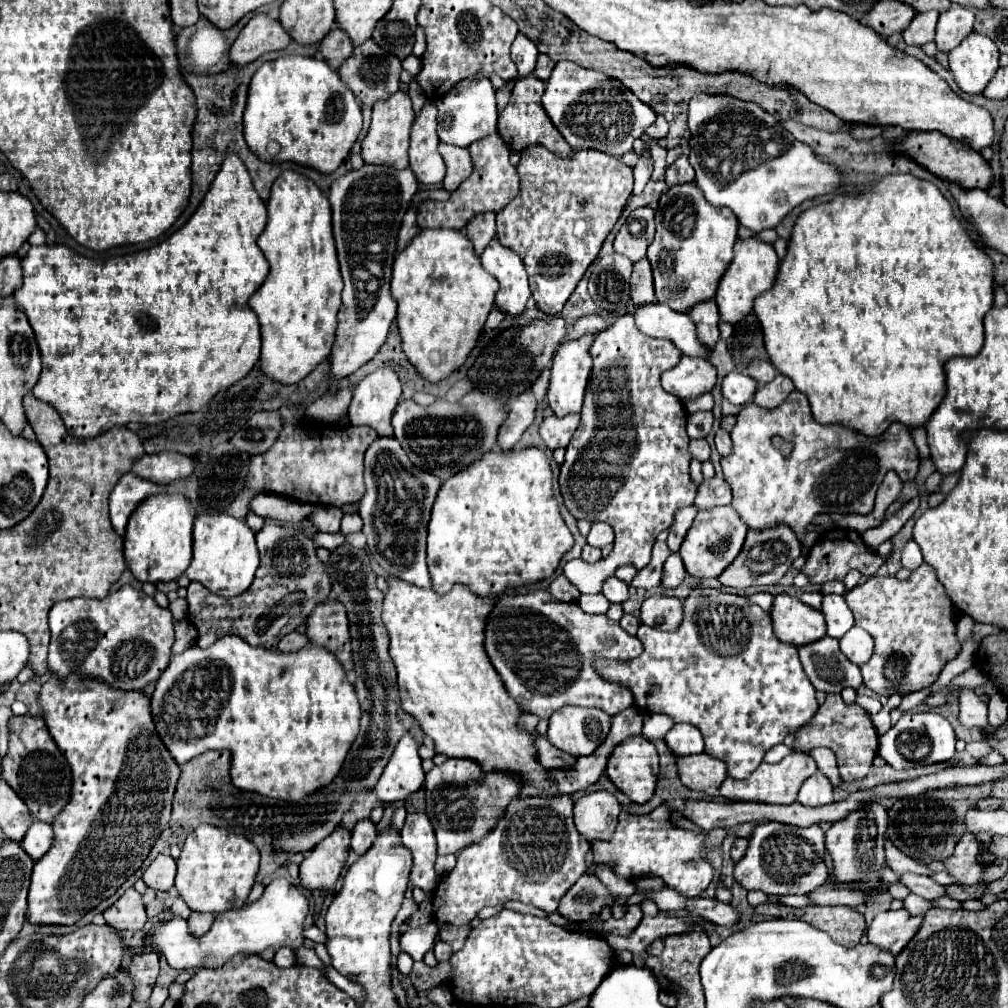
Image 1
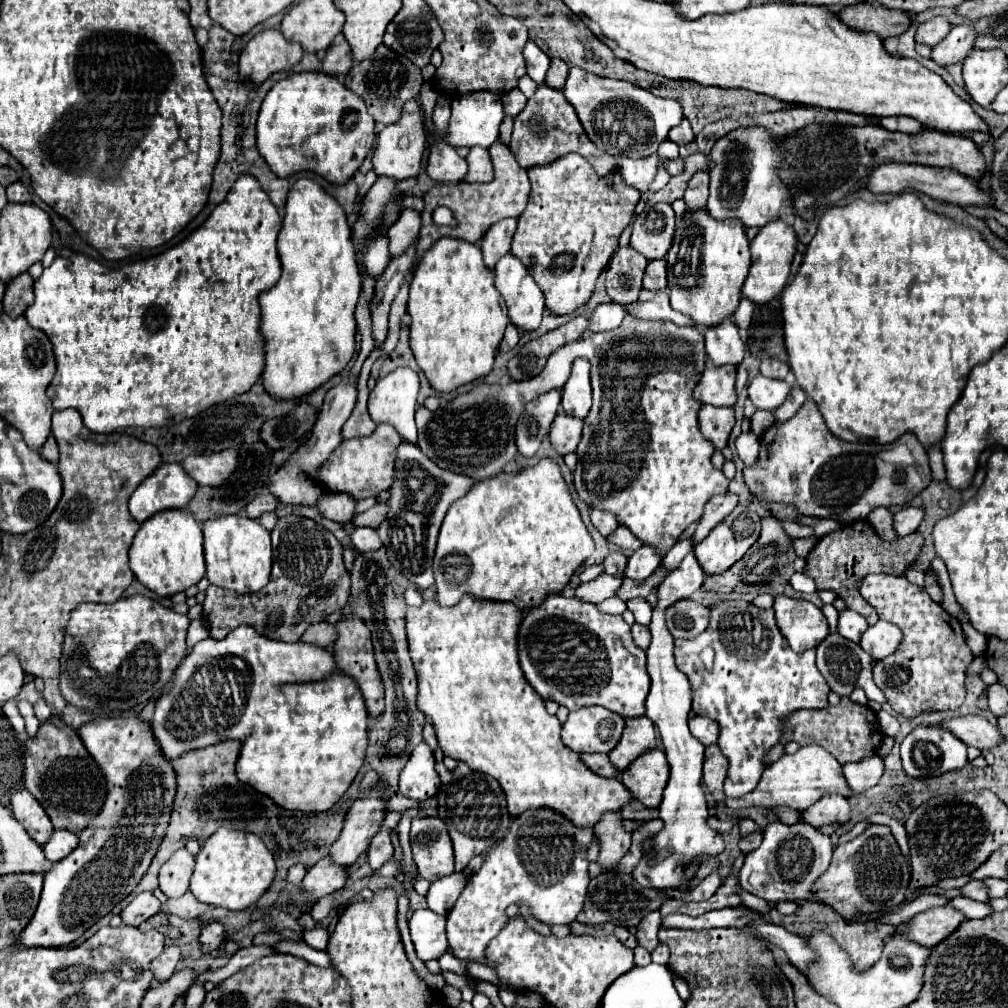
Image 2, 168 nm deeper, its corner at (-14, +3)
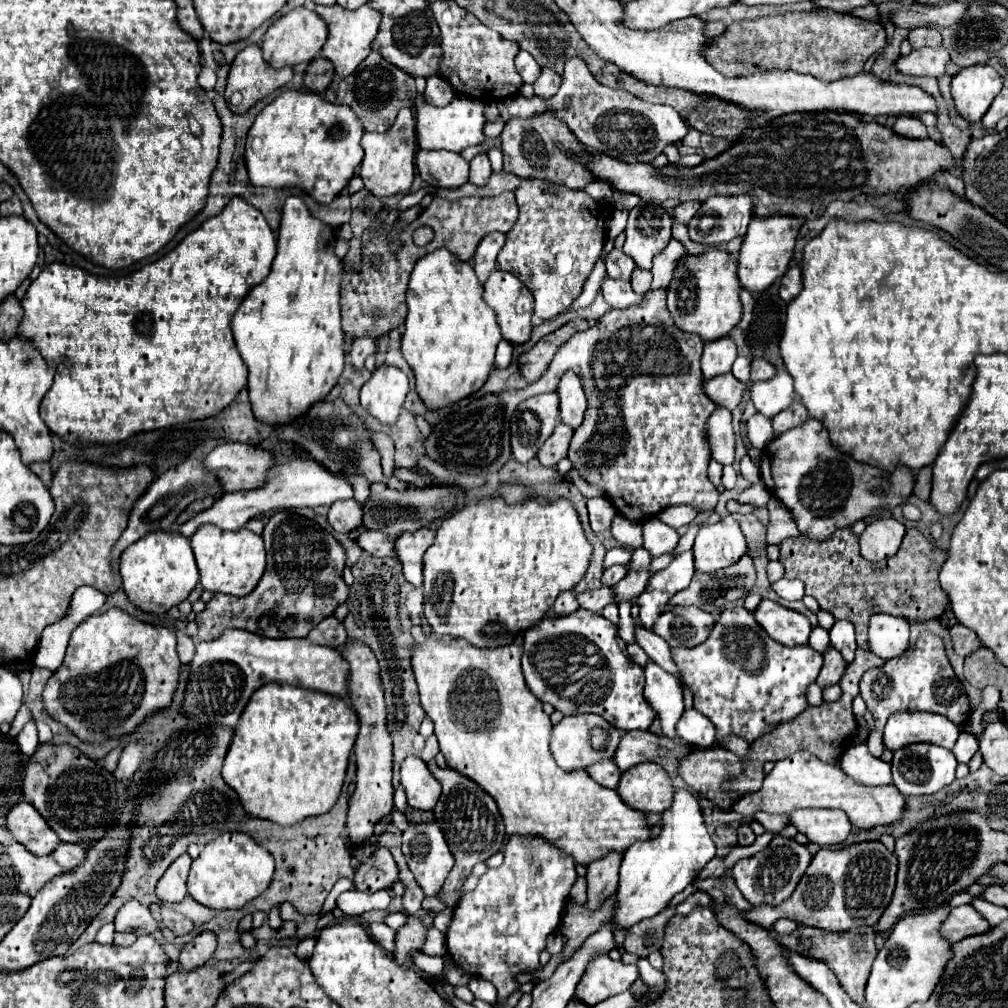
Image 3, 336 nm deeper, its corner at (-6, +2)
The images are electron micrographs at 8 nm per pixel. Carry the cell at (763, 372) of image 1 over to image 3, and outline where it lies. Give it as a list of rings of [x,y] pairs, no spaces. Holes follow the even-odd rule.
[[[754,359],[752,361],[752,373],[750,381],[766,381],[776,375],[776,369],[766,359]]]

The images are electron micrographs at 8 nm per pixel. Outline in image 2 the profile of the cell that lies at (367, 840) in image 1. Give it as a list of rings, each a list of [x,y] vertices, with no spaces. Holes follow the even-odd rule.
[[[380,828],[380,832],[372,838],[372,844],[368,850],[368,864],[372,866],[372,870],[378,870],[392,856],[394,856],[394,846],[390,842],[390,832],[386,828]]]

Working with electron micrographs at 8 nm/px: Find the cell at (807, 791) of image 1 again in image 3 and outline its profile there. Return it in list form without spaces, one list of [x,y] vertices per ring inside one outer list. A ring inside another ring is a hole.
[[[798,809],[790,813],[790,823],[818,845],[842,843],[850,833],[848,817],[840,809]]]

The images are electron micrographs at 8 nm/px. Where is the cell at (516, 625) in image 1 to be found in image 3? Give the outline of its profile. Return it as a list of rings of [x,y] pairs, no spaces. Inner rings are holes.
[[[588,609],[564,617],[546,615],[538,625],[524,631],[522,671],[528,689],[564,715],[596,713],[624,731],[648,729],[656,717],[642,695],[644,669],[628,659],[616,625]]]

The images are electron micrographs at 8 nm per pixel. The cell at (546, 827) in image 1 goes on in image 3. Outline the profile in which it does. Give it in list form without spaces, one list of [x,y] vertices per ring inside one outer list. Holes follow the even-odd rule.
[[[510,835],[502,853],[496,853],[486,861],[488,867],[496,869],[488,869],[478,879],[476,889],[460,897],[452,915],[452,923],[446,931],[446,947],[454,963],[472,977],[484,977],[494,983],[498,989],[498,1003],[518,989],[518,983],[514,981],[516,973],[540,965],[538,955],[546,947],[546,937],[558,929],[564,907],[570,897],[570,889],[578,877],[574,859],[538,835]]]

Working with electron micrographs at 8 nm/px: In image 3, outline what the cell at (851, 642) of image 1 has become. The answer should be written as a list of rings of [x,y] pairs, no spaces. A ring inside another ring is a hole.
[[[872,615],[868,625],[868,647],[882,659],[902,655],[910,643],[910,625],[902,617]]]

